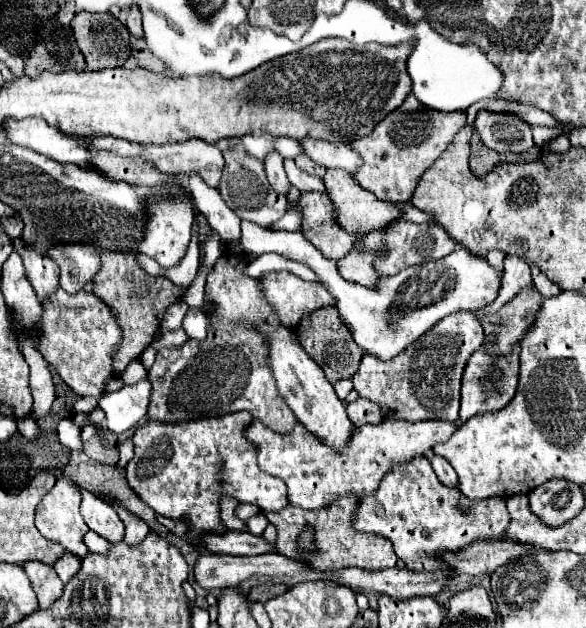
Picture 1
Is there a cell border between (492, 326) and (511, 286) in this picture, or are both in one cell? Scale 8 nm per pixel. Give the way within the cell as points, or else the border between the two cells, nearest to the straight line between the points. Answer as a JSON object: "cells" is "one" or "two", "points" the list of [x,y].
{"cells":"two","points":[[480,316],[497,312],[501,306],[510,302],[519,290],[533,285]]}

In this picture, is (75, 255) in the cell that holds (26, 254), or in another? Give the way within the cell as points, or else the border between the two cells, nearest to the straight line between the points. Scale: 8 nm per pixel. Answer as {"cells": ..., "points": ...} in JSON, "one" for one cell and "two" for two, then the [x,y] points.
{"cells":"two","points":[[46,254],[47,256],[49,256],[49,258],[51,258],[51,260],[53,260],[53,262],[56,262],[59,265],[60,287]]}

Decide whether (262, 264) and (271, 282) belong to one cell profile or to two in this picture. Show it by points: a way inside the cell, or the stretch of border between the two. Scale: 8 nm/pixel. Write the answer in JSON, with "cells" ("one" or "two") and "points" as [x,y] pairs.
{"cells":"two","points":[[258,279],[261,274],[266,274],[267,272],[288,270],[302,277],[303,280],[320,282]]}

